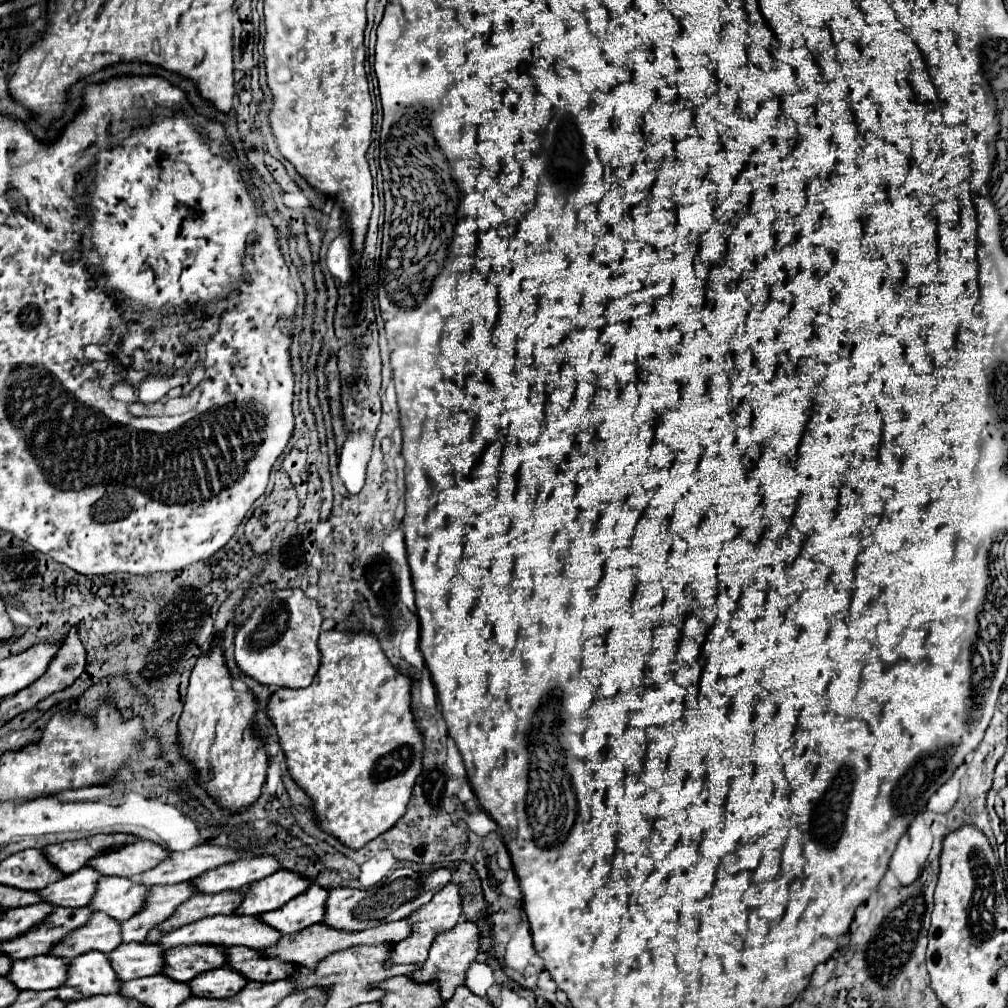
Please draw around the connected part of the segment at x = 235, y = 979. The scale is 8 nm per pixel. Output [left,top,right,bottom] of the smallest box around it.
[189,967,247,997]

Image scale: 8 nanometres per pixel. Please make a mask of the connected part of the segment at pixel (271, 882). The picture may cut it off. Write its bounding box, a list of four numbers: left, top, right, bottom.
[235,869,309,915]

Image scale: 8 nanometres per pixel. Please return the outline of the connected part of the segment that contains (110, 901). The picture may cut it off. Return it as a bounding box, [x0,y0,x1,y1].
[87,877,147,921]

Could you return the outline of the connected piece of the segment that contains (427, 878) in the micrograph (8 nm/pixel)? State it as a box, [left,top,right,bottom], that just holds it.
[323,867,451,931]

